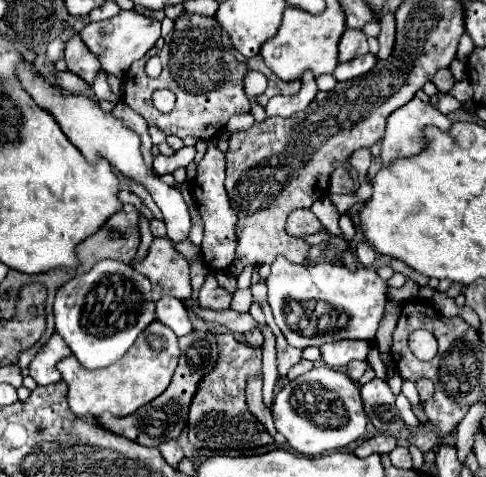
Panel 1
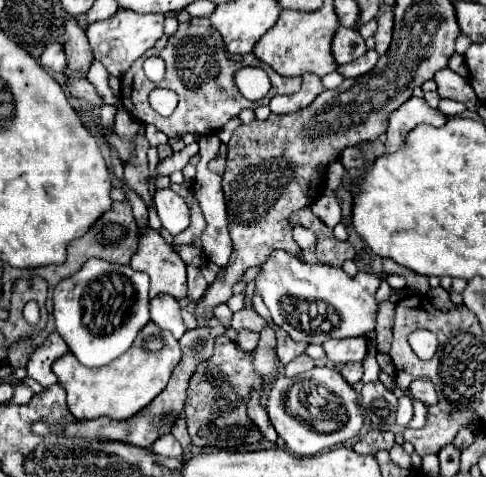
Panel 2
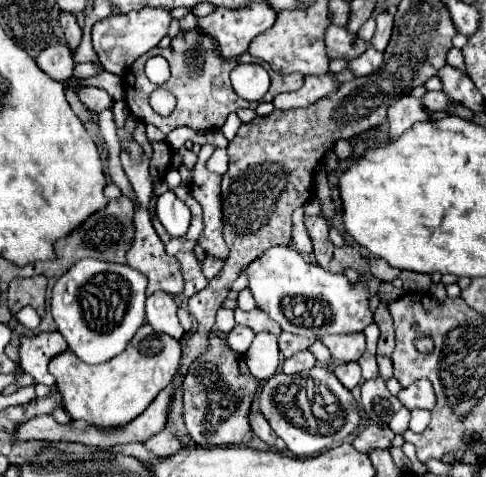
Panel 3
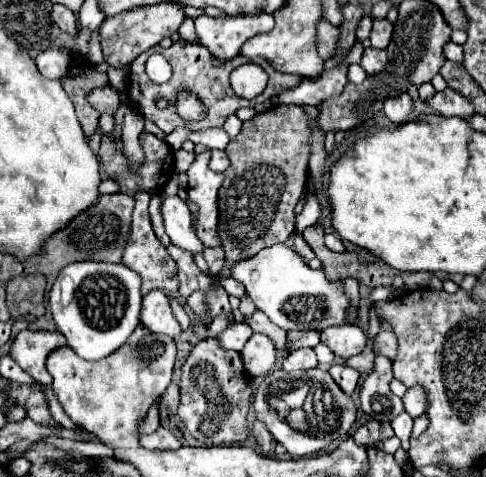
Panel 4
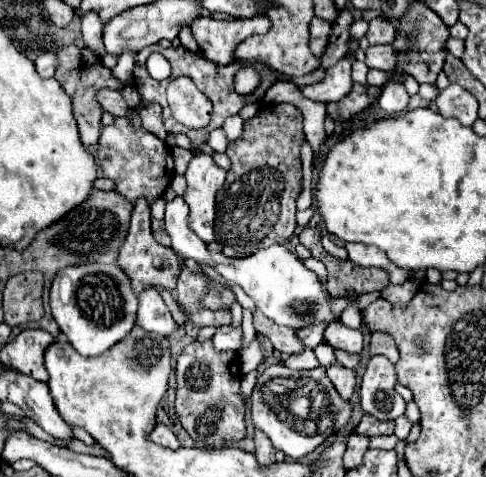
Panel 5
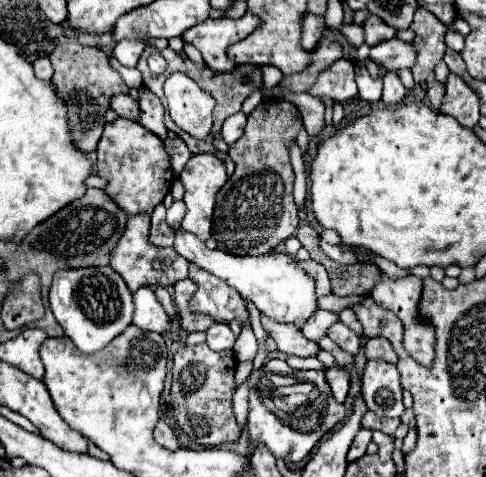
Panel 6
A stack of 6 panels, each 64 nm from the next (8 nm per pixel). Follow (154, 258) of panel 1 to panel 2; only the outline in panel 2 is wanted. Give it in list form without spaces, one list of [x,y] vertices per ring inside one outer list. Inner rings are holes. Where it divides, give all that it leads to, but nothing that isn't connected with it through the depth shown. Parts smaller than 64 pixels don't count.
[[[150,226],[140,234],[130,266],[150,276],[150,296],[186,296],[186,264]]]

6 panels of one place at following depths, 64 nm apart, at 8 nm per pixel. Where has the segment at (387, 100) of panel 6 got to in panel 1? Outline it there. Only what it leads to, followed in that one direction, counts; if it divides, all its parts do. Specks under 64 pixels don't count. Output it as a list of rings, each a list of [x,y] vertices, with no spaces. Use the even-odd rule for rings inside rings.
[[[418,96],[392,112],[392,116],[388,116],[386,134],[382,138],[382,164],[390,164],[390,160],[396,156],[412,156],[420,152],[424,146],[420,130],[424,126],[438,126],[440,130],[448,130],[452,122],[448,116],[444,116],[428,102],[422,102]]]

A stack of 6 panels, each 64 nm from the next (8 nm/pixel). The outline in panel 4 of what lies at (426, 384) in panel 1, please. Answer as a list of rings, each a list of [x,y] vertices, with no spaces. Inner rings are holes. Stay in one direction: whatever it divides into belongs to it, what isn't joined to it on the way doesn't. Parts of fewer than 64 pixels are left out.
[[[410,388],[402,400],[404,400],[406,412],[412,418],[418,418],[426,412],[426,394],[424,394],[422,388]]]

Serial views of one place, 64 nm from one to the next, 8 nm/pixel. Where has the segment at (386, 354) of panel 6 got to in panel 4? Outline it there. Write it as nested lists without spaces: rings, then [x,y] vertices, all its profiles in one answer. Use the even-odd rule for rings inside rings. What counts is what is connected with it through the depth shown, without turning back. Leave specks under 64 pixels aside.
[[[382,326],[378,336],[374,338],[374,352],[376,354],[384,354],[390,360],[396,358],[396,336],[388,326]]]

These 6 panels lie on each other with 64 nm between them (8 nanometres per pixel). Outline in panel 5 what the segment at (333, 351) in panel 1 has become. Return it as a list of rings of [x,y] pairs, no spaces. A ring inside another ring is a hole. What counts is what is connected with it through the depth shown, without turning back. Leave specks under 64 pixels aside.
[[[340,322],[328,324],[328,328],[324,332],[324,340],[326,340],[326,344],[330,344],[334,348],[340,348],[340,350],[346,350],[350,354],[360,354],[362,346],[364,346],[362,332],[354,330],[354,328],[348,328]]]

